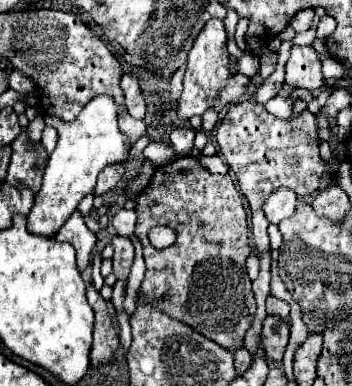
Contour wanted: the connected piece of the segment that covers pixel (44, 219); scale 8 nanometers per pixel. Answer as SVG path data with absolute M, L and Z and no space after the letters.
M109 96L93 98L73 122L63 122L55 116L45 116L45 122L59 132L59 142L47 160L43 186L27 216L27 230L39 236L55 236L55 232L59 232L59 228L67 222L67 216L77 210L77 204L95 190L97 174L107 164L127 158L129 142L127 136L119 132L117 104Z

